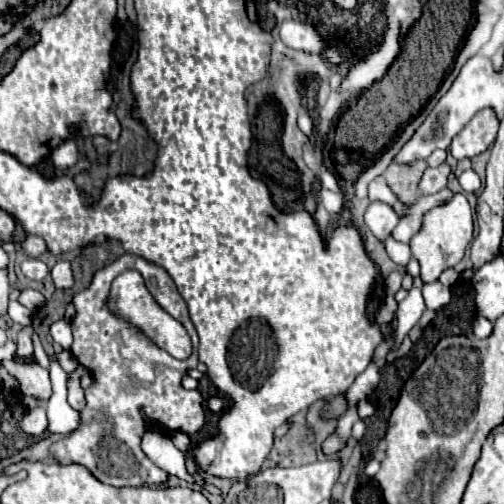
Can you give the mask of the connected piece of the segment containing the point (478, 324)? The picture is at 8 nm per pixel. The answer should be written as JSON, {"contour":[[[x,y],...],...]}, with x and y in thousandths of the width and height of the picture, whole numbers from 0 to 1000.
{"contour":[[[942,627],[935,647],[938,663],[946,671],[966,671],[966,663],[974,663],[974,655],[978,655],[978,639],[966,635],[966,631],[958,631],[958,627]]]}

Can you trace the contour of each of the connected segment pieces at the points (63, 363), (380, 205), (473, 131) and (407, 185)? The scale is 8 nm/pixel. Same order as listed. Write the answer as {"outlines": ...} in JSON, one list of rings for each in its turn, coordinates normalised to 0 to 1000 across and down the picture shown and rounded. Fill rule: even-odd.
{"outlines":[[[[121,694],[113,702],[101,702],[97,706],[101,718],[117,718],[117,726],[129,734],[129,738],[141,738],[153,730],[153,710],[141,702],[141,694]]],[[[736,401],[724,421],[724,444],[752,476],[772,468],[788,448],[788,440],[792,440],[792,429],[784,425],[780,409],[764,401]]],[[[962,214],[946,222],[935,242],[899,274],[891,290],[891,306],[907,317],[938,313],[954,306],[970,286],[978,286],[990,258],[990,234],[982,218]]],[[[843,317],[827,321],[819,329],[796,329],[796,325],[776,325],[756,353],[768,361],[768,369],[780,377],[780,385],[804,405],[815,409],[827,401],[827,361],[847,333]]]]}

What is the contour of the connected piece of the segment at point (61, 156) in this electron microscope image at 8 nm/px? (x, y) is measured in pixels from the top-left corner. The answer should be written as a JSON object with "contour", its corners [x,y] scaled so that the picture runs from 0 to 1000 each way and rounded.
{"contour":[[[145,278],[121,282],[121,286],[105,298],[101,313],[105,313],[105,325],[109,325],[113,333],[121,333],[121,337],[141,333],[141,329],[149,325],[149,317],[153,317],[153,286],[149,286]]]}

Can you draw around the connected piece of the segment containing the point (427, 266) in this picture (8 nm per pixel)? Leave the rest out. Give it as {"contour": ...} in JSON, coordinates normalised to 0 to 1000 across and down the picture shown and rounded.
{"contour":[[[903,385],[895,397],[855,413],[839,429],[835,456],[812,480],[819,508],[835,524],[839,560],[859,560],[871,552],[871,544],[883,532],[903,528],[919,512],[927,484],[935,480],[935,468],[938,468],[938,429],[935,429],[935,409],[919,385]]]}

